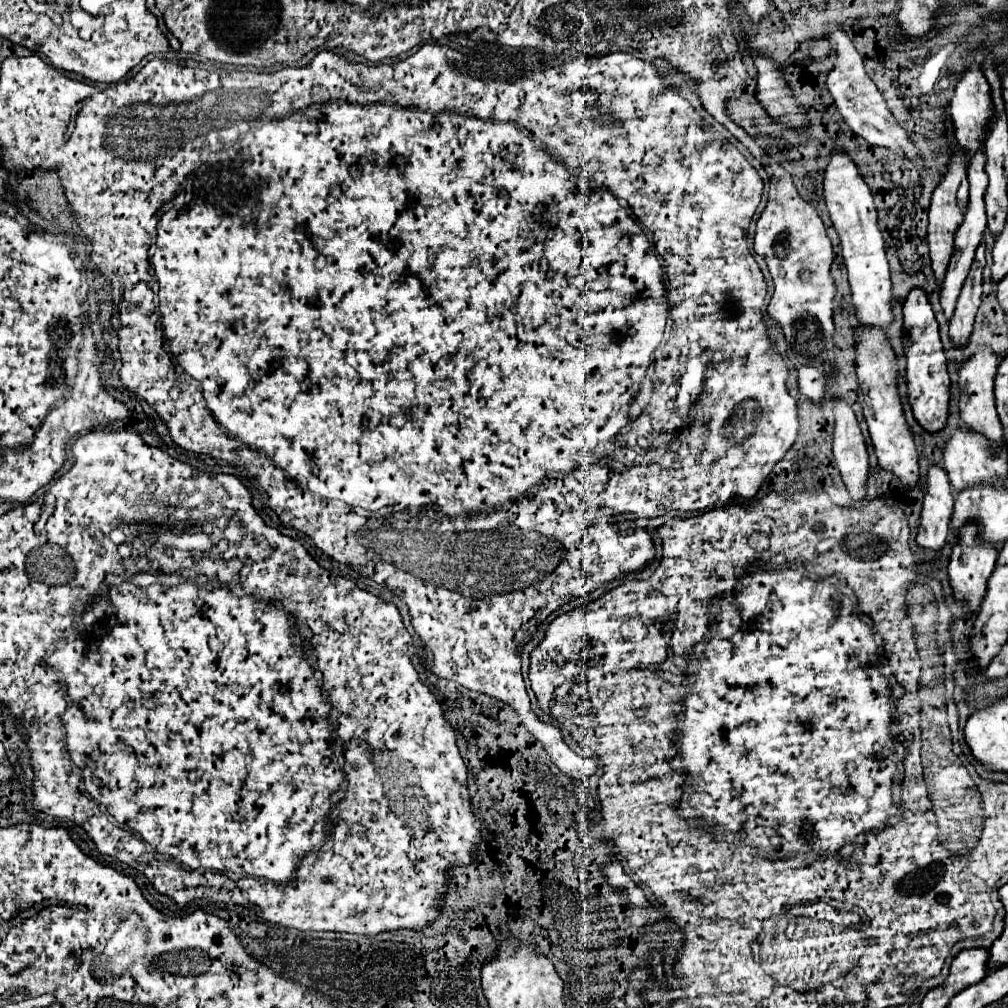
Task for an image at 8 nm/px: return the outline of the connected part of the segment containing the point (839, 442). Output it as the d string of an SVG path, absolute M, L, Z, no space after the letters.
M833 400L835 410L835 440L833 454L843 482L855 502L867 496L867 476L869 476L869 454L865 438L859 430L859 422L845 400Z

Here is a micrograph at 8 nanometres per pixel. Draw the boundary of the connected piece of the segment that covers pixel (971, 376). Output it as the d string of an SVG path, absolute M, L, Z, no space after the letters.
M979 348L979 352L969 358L959 370L959 388L961 388L961 418L969 430L977 430L977 434L985 434L989 442L1003 442L1003 428L995 410L995 394L993 394L993 378L997 374L997 356L989 348Z

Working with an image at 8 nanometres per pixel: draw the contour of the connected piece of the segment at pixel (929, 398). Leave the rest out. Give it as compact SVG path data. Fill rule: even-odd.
M911 290L903 304L905 316L905 358L907 358L907 388L909 404L917 422L931 434L943 430L949 418L949 398L951 398L951 380L947 374L947 358L943 344L939 340L939 326L933 316L931 304L923 290Z

